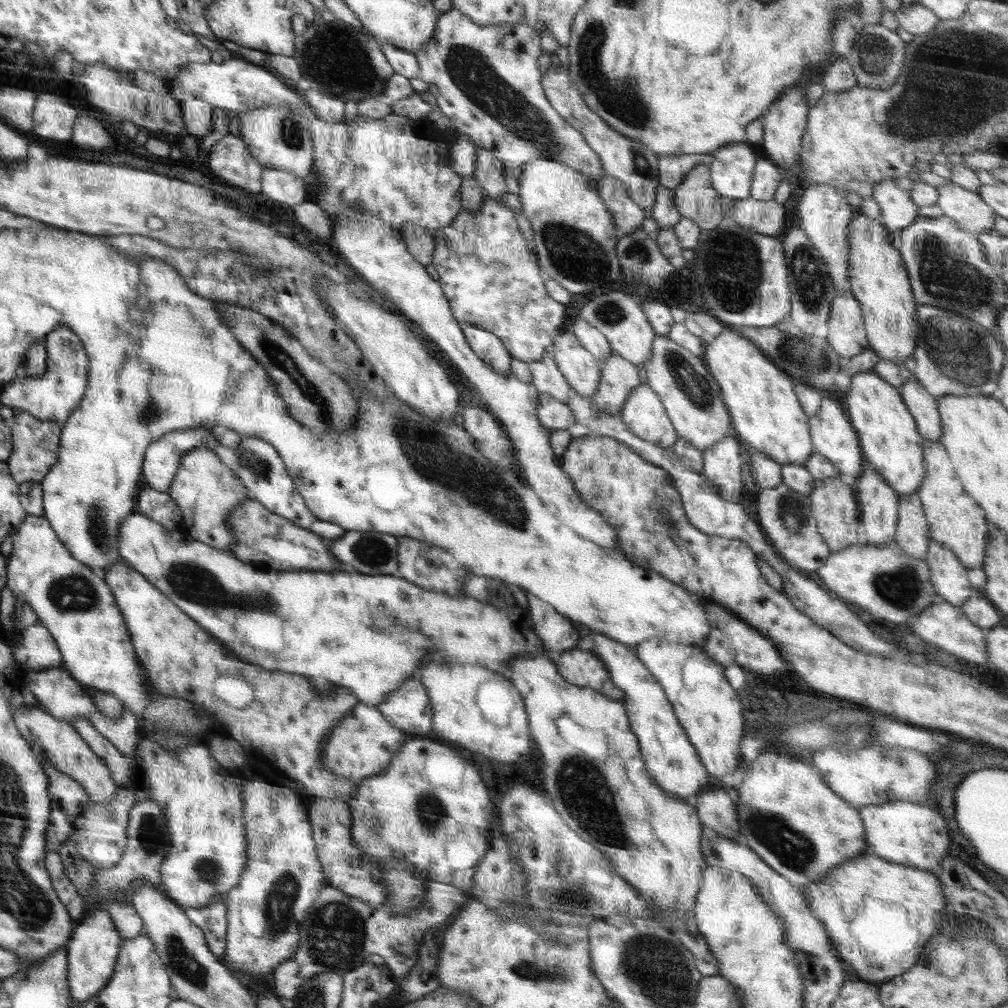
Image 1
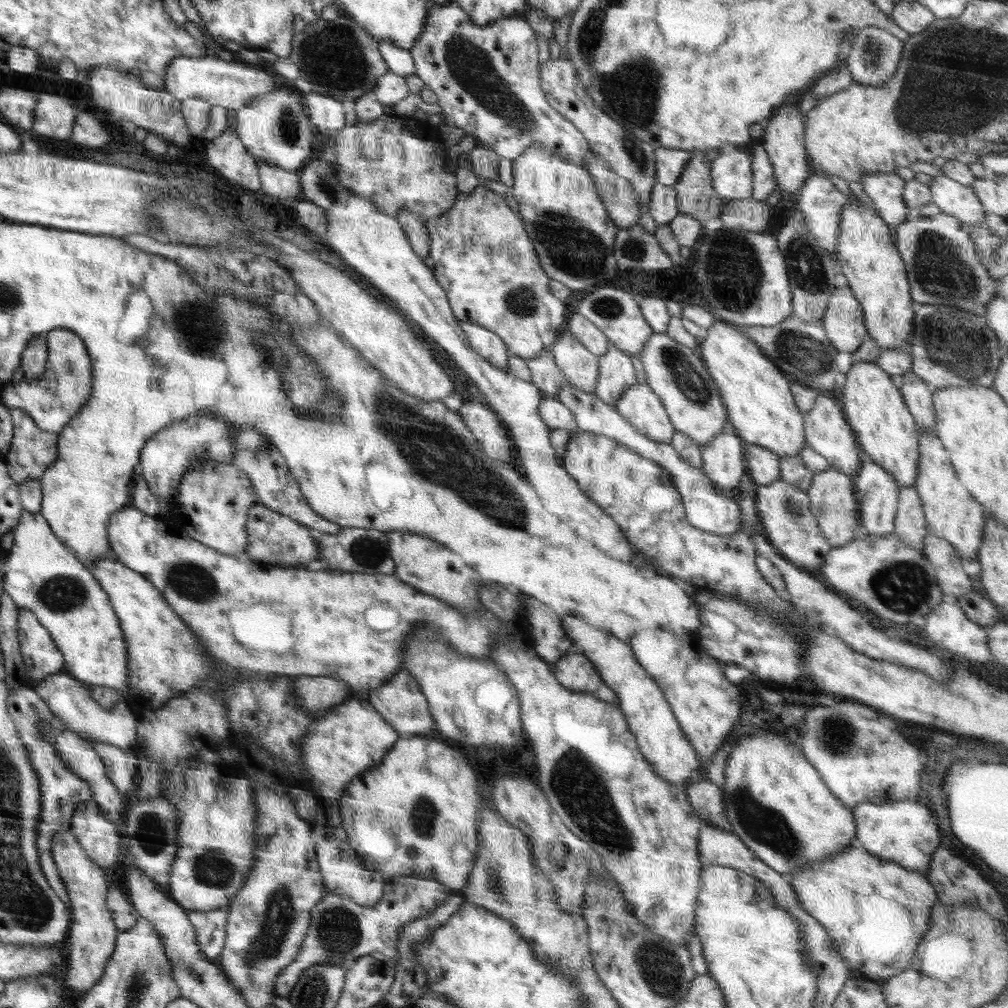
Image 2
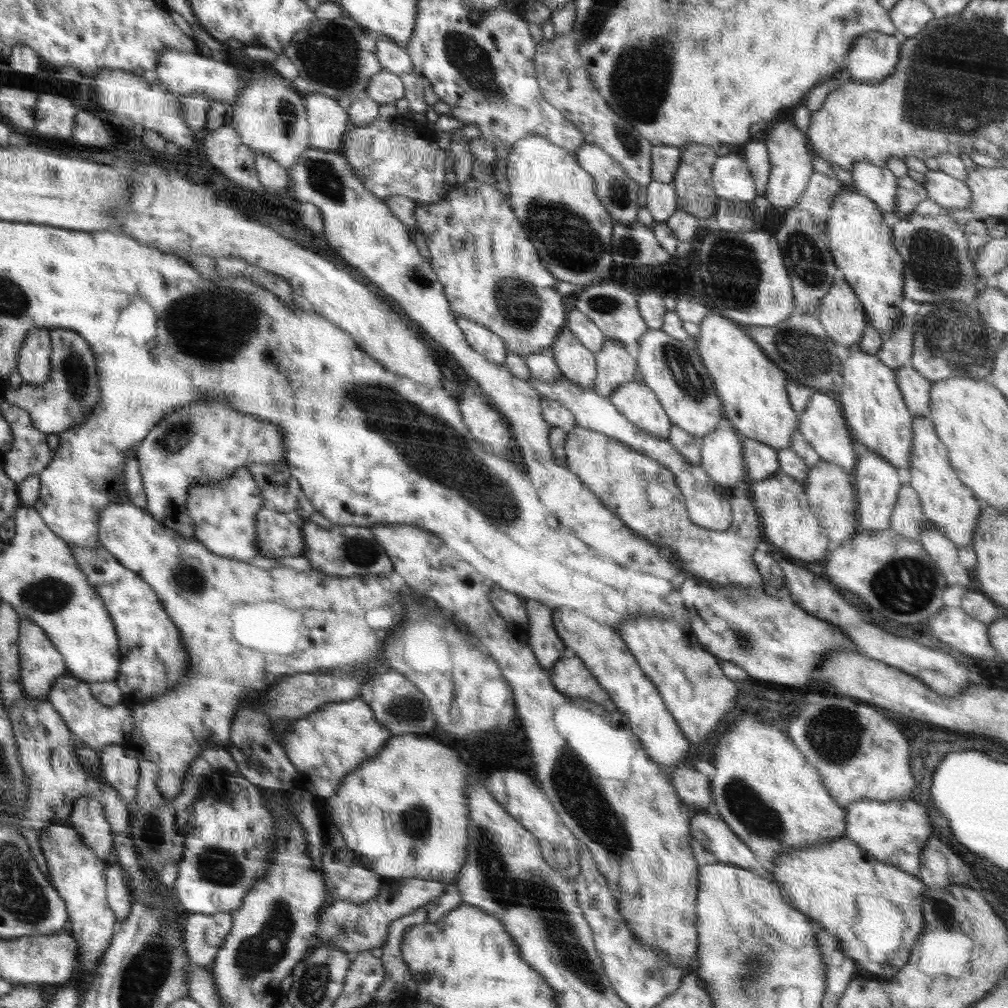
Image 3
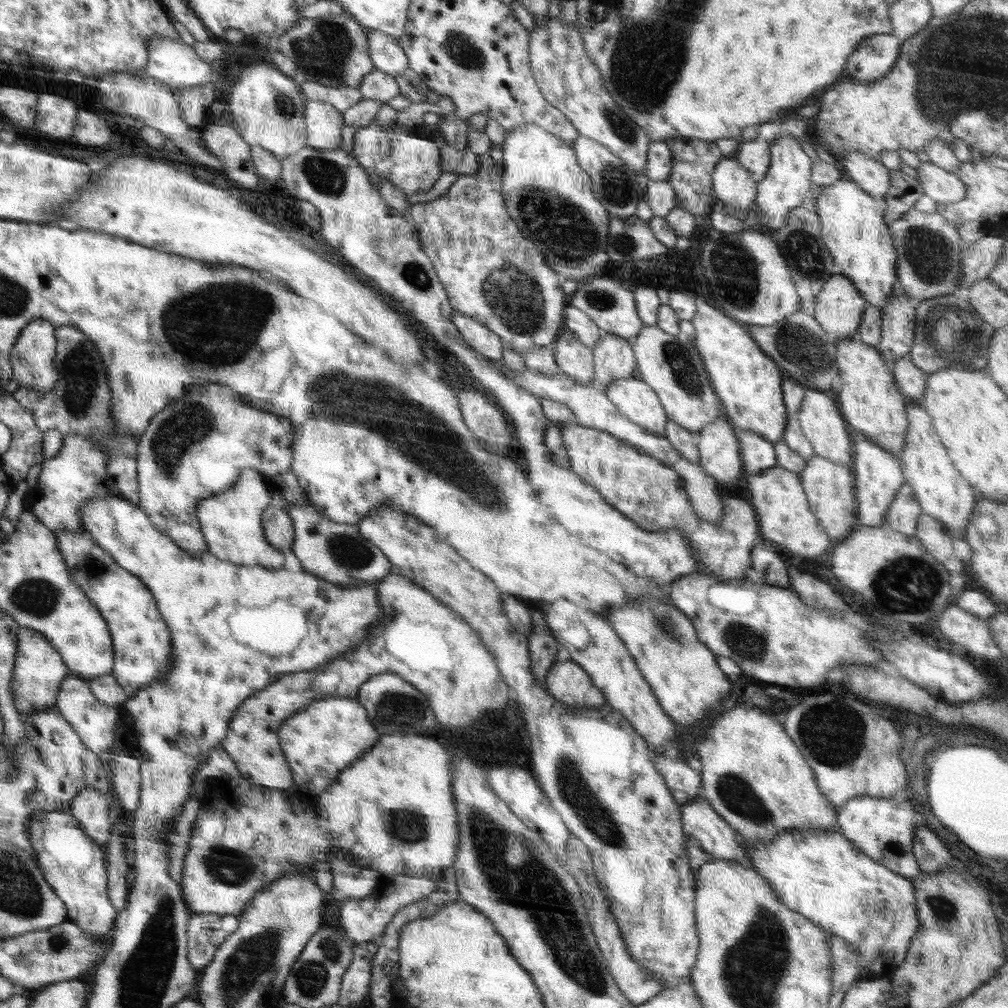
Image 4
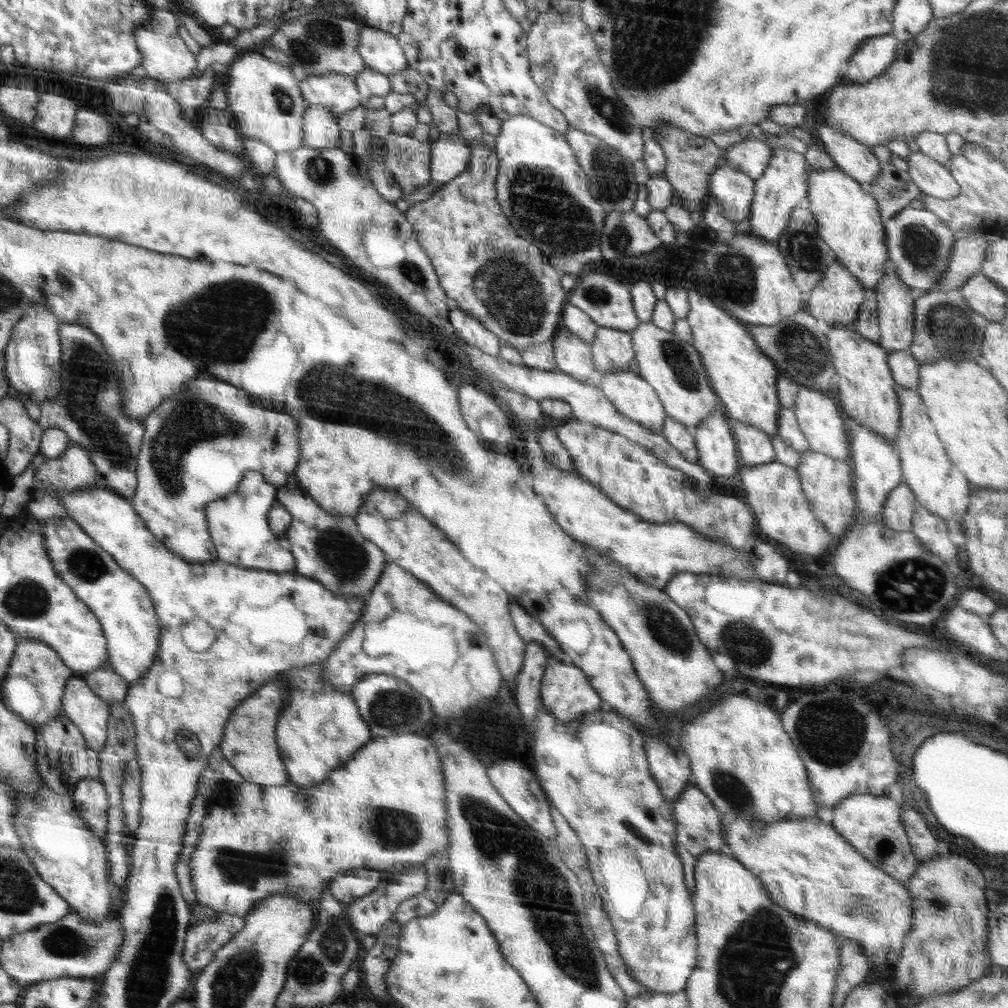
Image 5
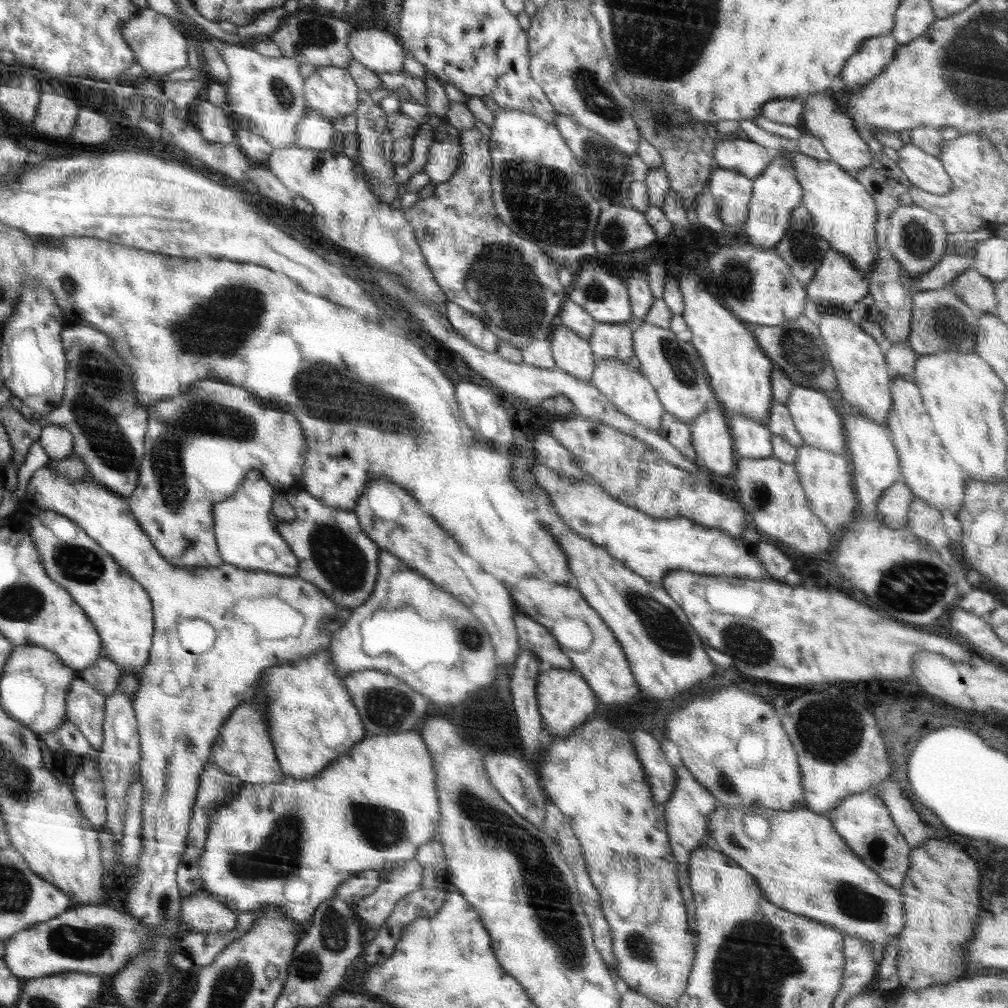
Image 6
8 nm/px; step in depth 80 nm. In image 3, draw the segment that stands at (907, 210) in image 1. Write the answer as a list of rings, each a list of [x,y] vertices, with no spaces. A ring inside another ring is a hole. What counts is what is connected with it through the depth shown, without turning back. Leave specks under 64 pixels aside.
[[[856,161],[851,168],[854,188],[874,201],[893,221],[895,212],[897,177],[886,166],[871,165],[869,162]]]

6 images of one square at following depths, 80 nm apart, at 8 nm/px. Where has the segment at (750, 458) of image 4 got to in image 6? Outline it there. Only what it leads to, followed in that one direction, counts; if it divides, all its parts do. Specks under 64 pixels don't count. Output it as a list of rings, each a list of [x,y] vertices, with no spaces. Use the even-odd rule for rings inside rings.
[[[729,414],[727,419],[737,457],[773,457],[771,441],[774,435],[767,426],[740,414]]]

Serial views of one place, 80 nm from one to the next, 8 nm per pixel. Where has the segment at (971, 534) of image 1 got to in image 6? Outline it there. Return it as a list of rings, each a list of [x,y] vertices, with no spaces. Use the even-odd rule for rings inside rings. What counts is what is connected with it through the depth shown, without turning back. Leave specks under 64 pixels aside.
[[[892,375],[890,383],[892,410],[887,428],[891,432],[894,446],[900,459],[903,483],[906,483],[913,494],[926,501],[930,506],[949,510],[957,514],[964,498],[964,487],[968,482],[968,473],[948,454],[937,436],[932,420],[926,413],[919,388],[912,380]]]

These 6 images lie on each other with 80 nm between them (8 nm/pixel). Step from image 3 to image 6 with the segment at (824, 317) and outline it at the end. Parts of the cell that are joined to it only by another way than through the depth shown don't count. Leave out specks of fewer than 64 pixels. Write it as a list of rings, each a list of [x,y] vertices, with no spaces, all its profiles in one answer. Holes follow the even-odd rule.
[[[830,247],[824,253],[820,266],[816,269],[814,276],[809,280],[805,289],[807,295],[814,300],[818,312],[826,312],[832,309],[833,311],[842,311],[848,314],[849,309],[858,300],[869,294],[869,279],[859,273],[855,264],[846,255]]]

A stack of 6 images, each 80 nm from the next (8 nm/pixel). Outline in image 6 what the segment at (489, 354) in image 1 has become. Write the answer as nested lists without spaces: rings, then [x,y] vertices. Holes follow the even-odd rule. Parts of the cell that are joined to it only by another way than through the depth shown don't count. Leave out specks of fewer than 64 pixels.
[[[450,301],[446,302],[444,313],[454,330],[468,342],[486,352],[496,352],[499,338],[478,317]]]

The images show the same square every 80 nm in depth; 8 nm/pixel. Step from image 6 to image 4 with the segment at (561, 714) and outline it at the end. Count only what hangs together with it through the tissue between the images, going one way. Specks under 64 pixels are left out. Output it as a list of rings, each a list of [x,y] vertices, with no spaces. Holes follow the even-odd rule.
[[[571,659],[553,664],[544,679],[546,692],[567,708],[606,707],[601,689],[592,684],[588,673]]]

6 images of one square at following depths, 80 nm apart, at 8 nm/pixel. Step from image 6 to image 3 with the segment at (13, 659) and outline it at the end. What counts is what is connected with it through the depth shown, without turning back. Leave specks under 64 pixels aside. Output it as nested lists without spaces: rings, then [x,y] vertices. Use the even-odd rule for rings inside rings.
[[[20,618],[20,659],[24,693],[32,700],[46,701],[48,694],[53,690],[54,682],[68,673],[68,666],[62,660],[61,651],[53,645],[53,641],[46,631],[38,626],[32,618]]]

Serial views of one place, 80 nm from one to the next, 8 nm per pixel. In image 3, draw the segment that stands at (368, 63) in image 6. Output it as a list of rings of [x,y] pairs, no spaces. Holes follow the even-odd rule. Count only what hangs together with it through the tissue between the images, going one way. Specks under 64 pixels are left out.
[[[377,35],[376,58],[380,60],[382,69],[394,75],[412,72],[412,60],[405,48],[398,46],[392,39]]]

